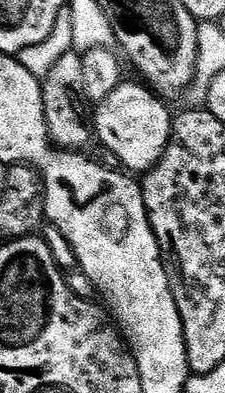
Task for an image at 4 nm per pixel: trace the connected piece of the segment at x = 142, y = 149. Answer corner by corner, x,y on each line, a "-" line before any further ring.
122,80
115,84
111,93
96,106
95,137
126,165
126,170
134,169
129,171
144,175
157,166
165,153
169,137
173,133
173,117
168,107
161,102
164,100
148,84
140,84

